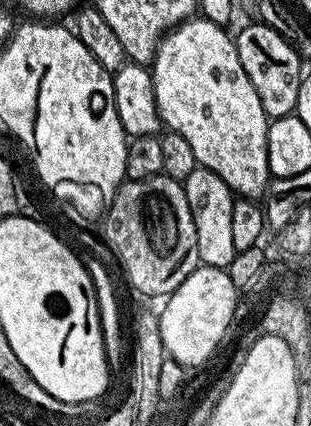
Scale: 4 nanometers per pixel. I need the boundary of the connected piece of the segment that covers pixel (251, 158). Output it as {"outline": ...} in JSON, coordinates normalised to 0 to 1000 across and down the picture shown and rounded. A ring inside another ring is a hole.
{"outline":[[[611,42],[553,75],[534,75],[486,153],[498,239],[511,239],[521,293],[601,324],[643,392],[704,408],[765,462],[836,472],[865,448],[871,420],[859,380],[859,315],[871,282],[852,270],[833,221],[820,221],[820,202],[807,202],[807,183],[794,183],[768,148],[752,87],[723,75],[733,73],[714,59],[656,42]]]}

